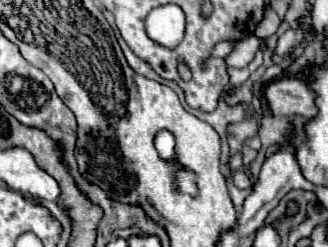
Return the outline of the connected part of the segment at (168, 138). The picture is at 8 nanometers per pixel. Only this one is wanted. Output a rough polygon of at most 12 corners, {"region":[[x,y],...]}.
{"region":[[158,133],[154,143],[162,159],[174,159],[174,137]]}

